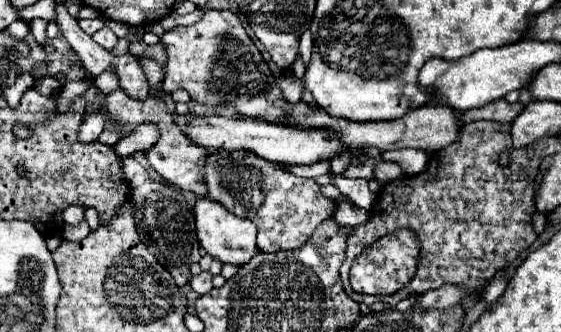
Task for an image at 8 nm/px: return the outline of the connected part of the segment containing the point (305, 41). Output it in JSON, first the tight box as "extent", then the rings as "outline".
{"extent":[300,31,312,67],"outline":[[[306,31],[300,39],[300,57],[304,61],[304,67],[308,67],[310,63],[310,49],[312,49],[312,37],[310,37],[310,31]]]}

